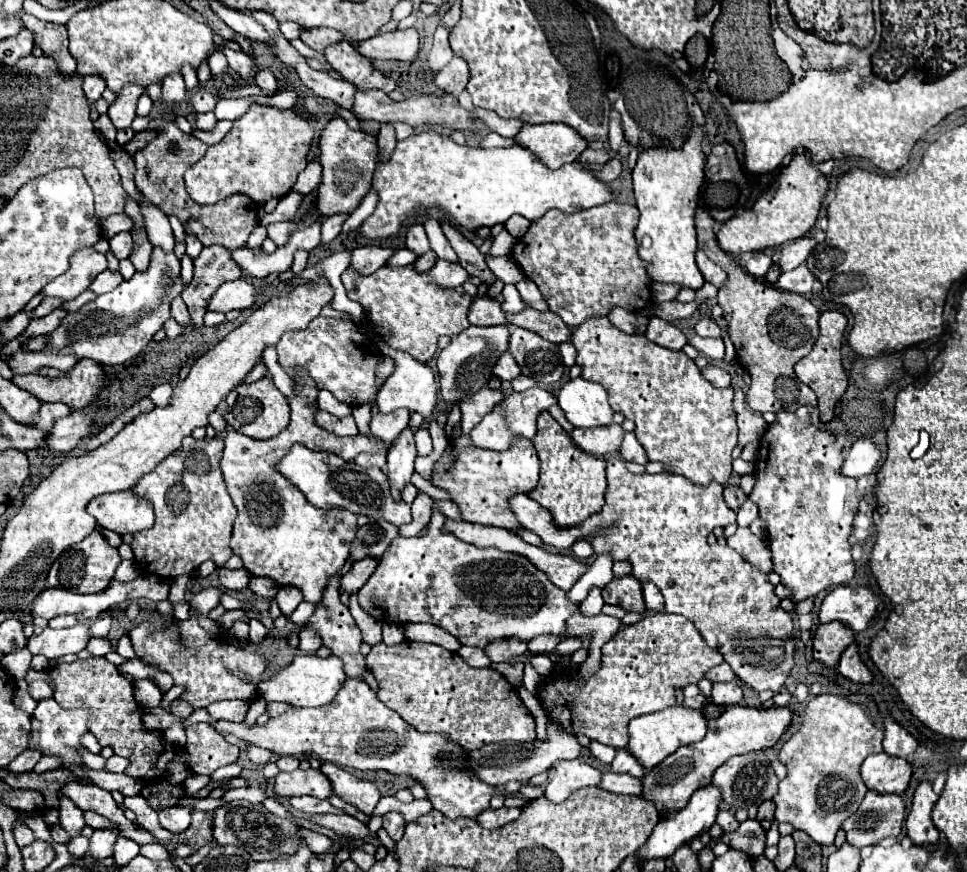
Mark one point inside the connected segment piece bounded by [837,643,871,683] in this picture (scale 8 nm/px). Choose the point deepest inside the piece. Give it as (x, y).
(851, 667)

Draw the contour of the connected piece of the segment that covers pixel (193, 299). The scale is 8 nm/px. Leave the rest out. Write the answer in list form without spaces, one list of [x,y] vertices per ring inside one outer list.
[[[205,247],[193,263],[195,263],[193,281],[181,293],[191,315],[189,325],[183,327],[183,335],[189,335],[191,331],[203,327],[203,315],[207,313],[205,303],[209,295],[213,295],[213,291],[221,283],[235,281],[241,277],[241,271],[237,271],[237,263],[233,263],[231,259],[231,251],[225,251],[225,247]]]

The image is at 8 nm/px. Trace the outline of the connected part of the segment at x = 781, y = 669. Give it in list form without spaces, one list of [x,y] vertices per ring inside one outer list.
[[[617,455],[607,459],[607,481],[609,485],[605,495],[605,507],[597,515],[589,517],[585,523],[569,529],[555,527],[549,511],[527,495],[515,493],[509,499],[509,505],[517,521],[525,529],[531,529],[545,543],[557,549],[571,547],[575,539],[589,539],[597,555],[611,549],[613,561],[631,561],[631,575],[639,581],[655,583],[665,597],[665,611],[683,615],[689,621],[693,621],[693,625],[699,629],[707,645],[725,657],[725,661],[731,665],[731,669],[741,681],[745,681],[757,691],[769,689],[773,693],[779,693],[793,667],[793,621],[791,615],[779,607],[779,597],[773,593],[773,585],[767,581],[765,573],[749,565],[728,545],[707,543],[707,533],[711,533],[715,527],[724,528],[729,523],[735,523],[735,511],[729,509],[723,501],[723,485],[709,483],[709,487],[701,487],[687,483],[687,479],[681,475],[669,473],[635,475],[627,471],[625,461]]]

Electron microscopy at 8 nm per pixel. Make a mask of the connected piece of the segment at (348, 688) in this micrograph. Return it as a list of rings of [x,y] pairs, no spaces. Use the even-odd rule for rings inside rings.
[[[347,679],[339,691],[339,695],[319,707],[319,709],[289,709],[279,717],[269,719],[269,723],[265,723],[263,727],[253,725],[247,727],[245,723],[231,723],[231,721],[215,721],[211,723],[211,727],[215,731],[219,731],[221,735],[235,735],[247,743],[253,743],[257,747],[265,747],[277,755],[317,755],[323,761],[331,761],[335,765],[341,767],[353,767],[353,769],[361,769],[361,771],[369,771],[369,767],[373,769],[385,769],[389,773],[407,773],[411,775],[425,791],[427,791],[427,799],[433,803],[433,809],[441,811],[445,817],[449,819],[457,819],[457,817],[469,817],[475,819],[479,813],[483,813],[485,809],[489,809],[489,801],[493,799],[495,793],[503,795],[503,797],[513,797],[519,795],[527,800],[534,800],[544,795],[545,788],[542,786],[531,786],[525,784],[519,790],[519,793],[509,793],[503,785],[495,787],[495,785],[487,785],[483,783],[473,769],[469,767],[469,751],[463,749],[457,741],[453,741],[449,735],[445,733],[419,733],[415,731],[405,719],[401,719],[399,713],[395,713],[393,709],[385,707],[377,695],[369,689],[369,685],[361,679]]]

